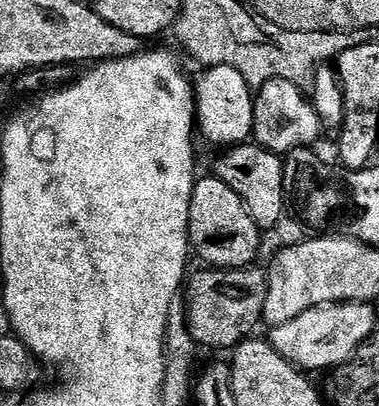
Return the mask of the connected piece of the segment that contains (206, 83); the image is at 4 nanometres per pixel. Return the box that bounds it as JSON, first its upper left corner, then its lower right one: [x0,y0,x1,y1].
[193,65,254,148]

